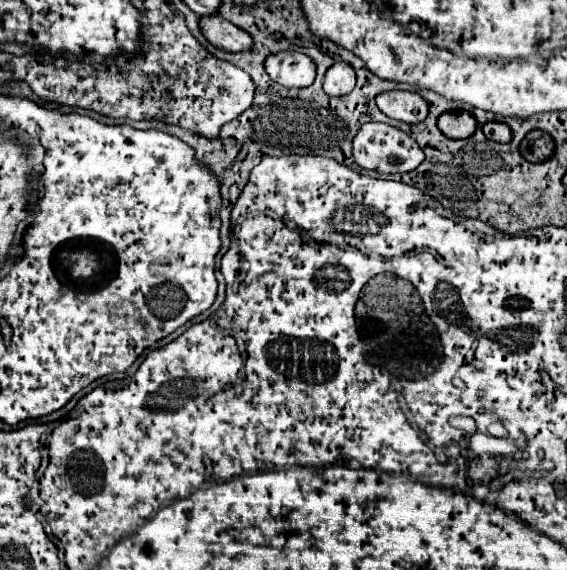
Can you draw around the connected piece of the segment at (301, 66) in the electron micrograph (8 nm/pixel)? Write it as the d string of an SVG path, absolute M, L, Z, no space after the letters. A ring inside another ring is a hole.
M279 51L265 61L267 75L283 87L309 87L315 79L315 63L297 51Z

